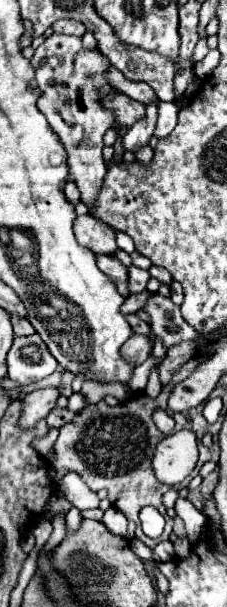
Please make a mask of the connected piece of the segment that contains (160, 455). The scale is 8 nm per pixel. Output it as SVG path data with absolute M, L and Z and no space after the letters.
M182 429L164 437L156 445L152 467L162 483L176 485L194 471L198 457L196 434L192 430Z

